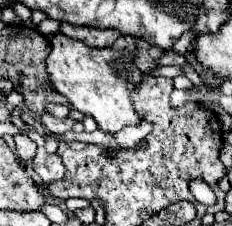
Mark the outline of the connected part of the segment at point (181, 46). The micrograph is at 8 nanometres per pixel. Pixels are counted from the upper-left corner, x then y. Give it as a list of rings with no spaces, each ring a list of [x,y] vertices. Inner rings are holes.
[[[186,31],[174,44],[173,50],[176,54],[186,54],[190,50],[191,42],[196,37],[194,31]]]

